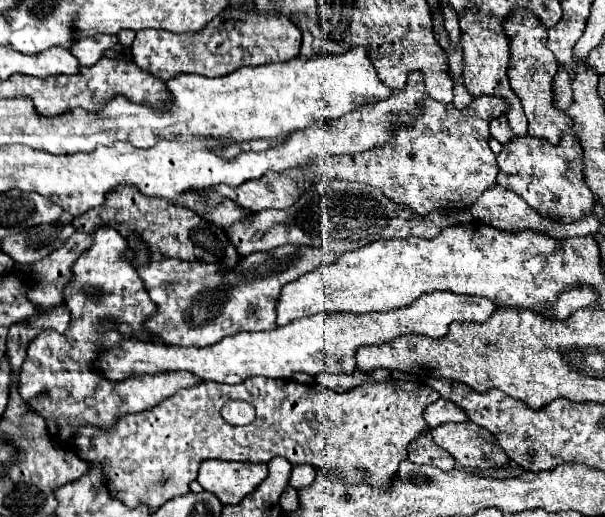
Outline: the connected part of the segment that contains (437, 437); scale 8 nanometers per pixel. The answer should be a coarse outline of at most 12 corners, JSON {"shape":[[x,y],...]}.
{"shape":[[469,420],[431,430],[463,468],[511,462],[497,438]]}

